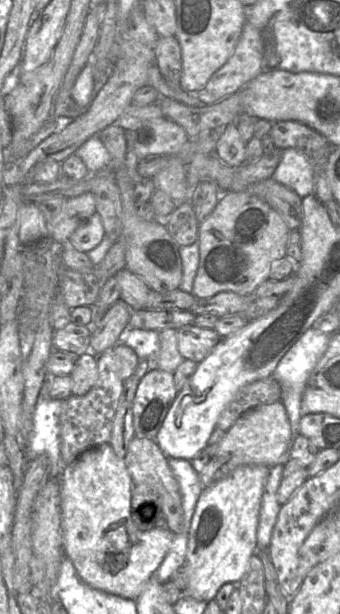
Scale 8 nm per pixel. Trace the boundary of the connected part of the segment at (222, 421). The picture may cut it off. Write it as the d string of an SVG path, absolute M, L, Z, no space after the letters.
M271 375L242 387L220 414L216 429L228 431L247 411L264 404L281 401L281 387Z

